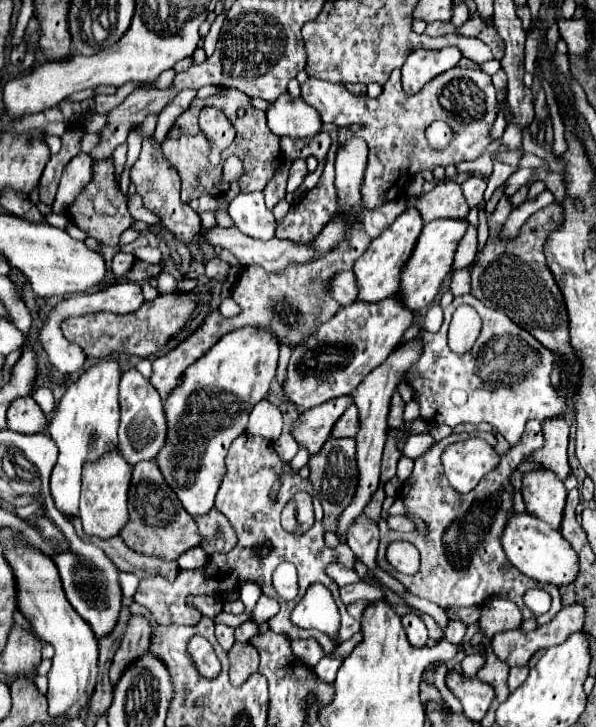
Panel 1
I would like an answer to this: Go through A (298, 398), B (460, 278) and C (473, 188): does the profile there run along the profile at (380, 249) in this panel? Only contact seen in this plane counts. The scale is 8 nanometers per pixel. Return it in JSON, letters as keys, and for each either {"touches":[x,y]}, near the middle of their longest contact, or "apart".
{"A":{"touches":[375,302]},"B":"apart","C":"apart"}

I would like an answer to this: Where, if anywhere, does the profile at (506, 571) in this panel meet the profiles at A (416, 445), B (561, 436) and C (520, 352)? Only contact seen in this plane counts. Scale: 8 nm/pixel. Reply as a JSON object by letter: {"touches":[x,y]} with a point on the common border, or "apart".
{"A":{"touches":[425,452]},"B":{"touches":[541,446]},"C":{"touches":[524,429]}}

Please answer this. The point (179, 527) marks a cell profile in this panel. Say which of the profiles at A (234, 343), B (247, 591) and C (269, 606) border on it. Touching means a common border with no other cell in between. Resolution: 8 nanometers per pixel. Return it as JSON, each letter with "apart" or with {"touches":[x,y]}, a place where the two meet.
{"A":{"touches":[173,490]},"B":"apart","C":"apart"}

